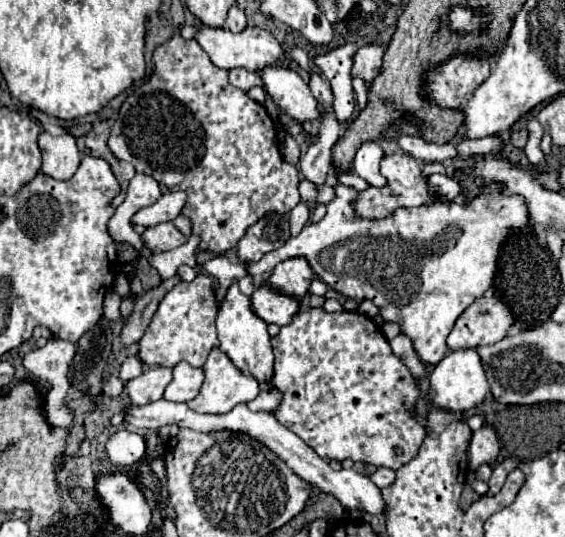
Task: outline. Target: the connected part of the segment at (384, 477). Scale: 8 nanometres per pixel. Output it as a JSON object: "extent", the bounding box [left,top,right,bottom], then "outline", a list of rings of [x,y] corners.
{"extent":[371,468,395,488],"outline":[[[377,468],[377,472],[371,474],[371,480],[373,480],[375,486],[385,488],[385,486],[389,486],[395,480],[395,472],[389,470],[389,468]]]}

